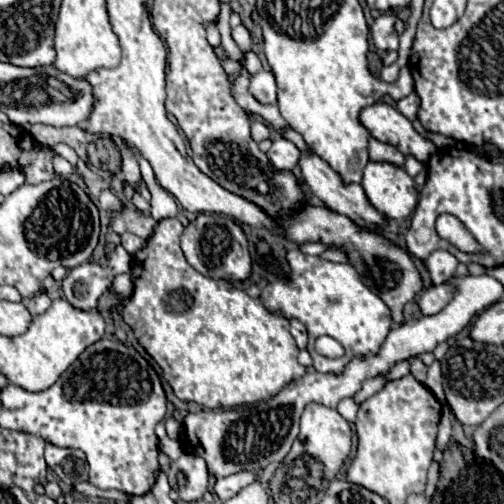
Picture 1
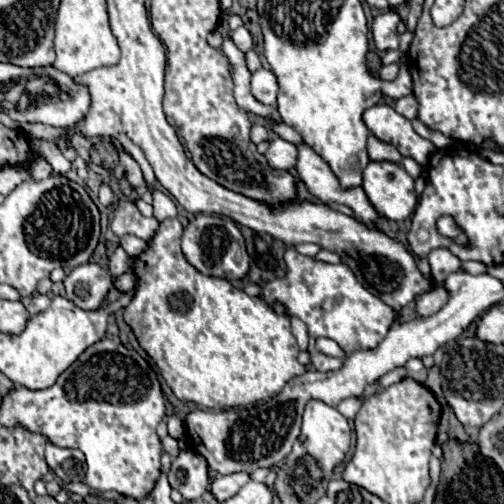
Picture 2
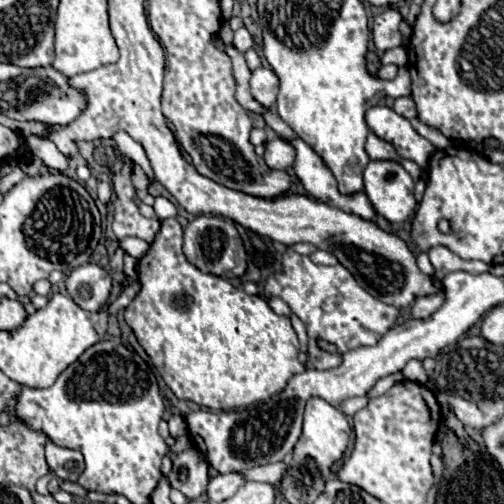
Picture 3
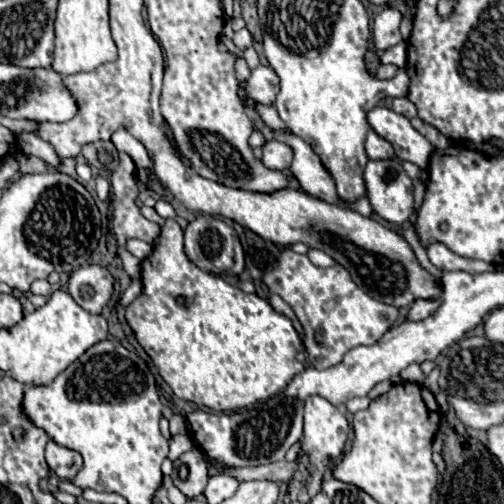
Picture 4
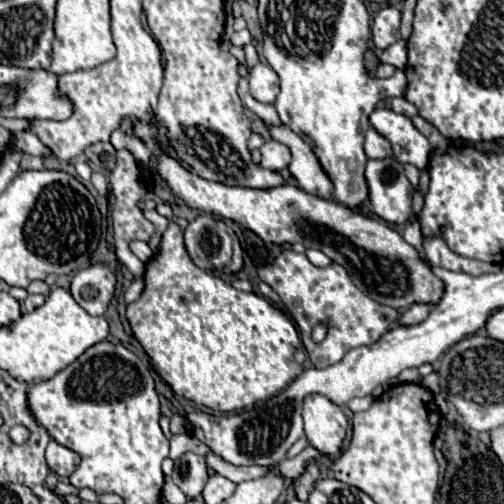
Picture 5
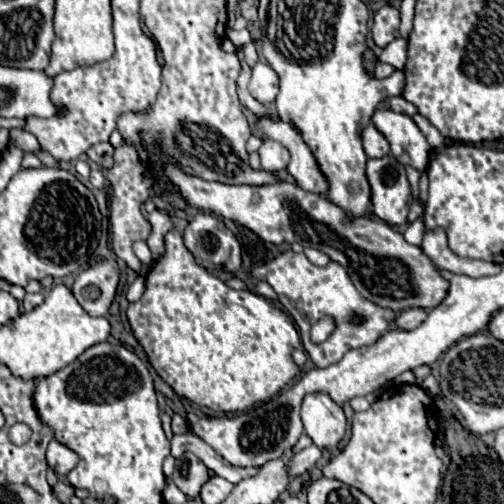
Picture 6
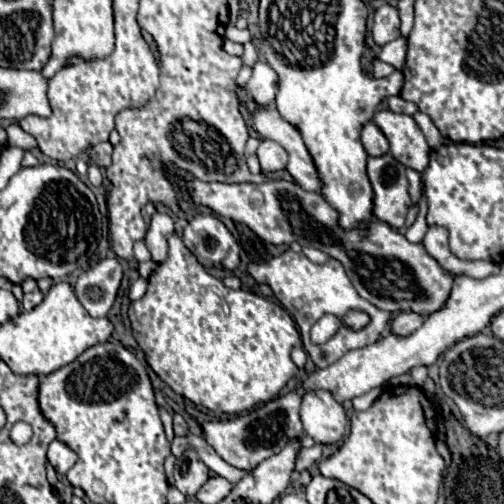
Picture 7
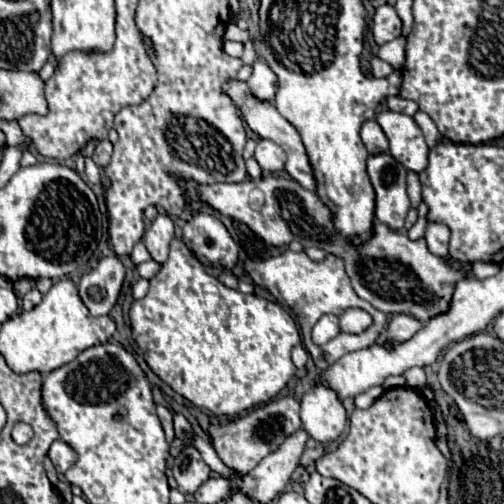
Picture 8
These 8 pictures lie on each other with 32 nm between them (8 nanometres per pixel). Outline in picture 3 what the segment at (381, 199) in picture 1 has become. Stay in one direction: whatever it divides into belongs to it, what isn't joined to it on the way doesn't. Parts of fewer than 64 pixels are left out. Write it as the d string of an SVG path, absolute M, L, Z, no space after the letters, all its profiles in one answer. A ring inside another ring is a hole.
M370 160L364 170L364 192L376 214L388 222L406 222L414 210L414 182L398 160Z

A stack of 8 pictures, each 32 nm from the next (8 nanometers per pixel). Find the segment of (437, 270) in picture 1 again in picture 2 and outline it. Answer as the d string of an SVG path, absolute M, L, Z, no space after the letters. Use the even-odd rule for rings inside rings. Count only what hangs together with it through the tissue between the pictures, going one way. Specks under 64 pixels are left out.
M446 248L432 250L428 254L428 262L432 266L432 280L436 284L442 284L448 274L458 272L458 270L466 270L466 272L472 272L472 274L484 274L488 270L488 266L480 264L480 262L462 262L458 256L448 252Z

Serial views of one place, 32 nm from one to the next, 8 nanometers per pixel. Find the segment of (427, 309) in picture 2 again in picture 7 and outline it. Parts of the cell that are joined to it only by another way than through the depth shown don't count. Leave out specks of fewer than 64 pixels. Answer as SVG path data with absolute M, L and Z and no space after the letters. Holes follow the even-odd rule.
M402 312L392 320L390 332L396 332L396 336L406 336L408 332L414 332L416 328L420 328L422 322L424 322L422 316L414 314L414 312Z

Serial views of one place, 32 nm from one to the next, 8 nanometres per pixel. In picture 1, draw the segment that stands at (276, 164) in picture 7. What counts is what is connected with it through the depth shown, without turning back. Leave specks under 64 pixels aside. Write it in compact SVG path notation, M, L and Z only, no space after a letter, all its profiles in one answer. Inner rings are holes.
M276 138L272 142L272 148L266 154L270 158L270 164L276 170L292 170L298 164L298 158L300 158L300 150L284 138Z

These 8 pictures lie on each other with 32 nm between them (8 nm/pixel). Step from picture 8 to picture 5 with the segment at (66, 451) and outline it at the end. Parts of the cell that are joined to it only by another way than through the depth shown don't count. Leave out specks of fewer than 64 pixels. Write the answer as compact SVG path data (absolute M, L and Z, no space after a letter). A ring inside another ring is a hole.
M50 440L48 448L46 448L46 462L52 472L56 472L62 478L68 478L80 464L80 456L76 452L72 452L70 448L58 444L56 440Z

